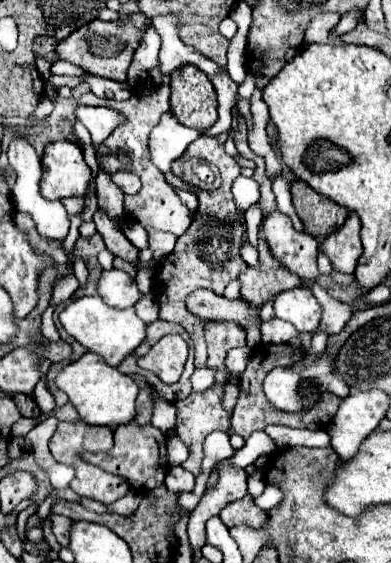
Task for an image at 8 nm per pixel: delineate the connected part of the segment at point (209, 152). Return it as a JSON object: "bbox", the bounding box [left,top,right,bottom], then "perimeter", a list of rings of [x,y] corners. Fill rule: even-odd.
{"bbox":[156,136,246,366],"perimeter":[[[210,136],[210,138],[198,138],[194,140],[182,158],[178,158],[172,164],[172,172],[182,178],[182,166],[184,166],[184,158],[202,158],[202,160],[210,160],[212,164],[218,166],[220,174],[222,174],[222,188],[214,190],[214,192],[204,192],[198,190],[198,210],[192,216],[192,224],[188,226],[188,230],[184,232],[184,236],[178,238],[176,248],[160,262],[160,270],[158,270],[158,282],[156,290],[158,290],[158,304],[160,304],[160,318],[166,322],[178,322],[180,326],[184,326],[184,330],[190,334],[190,338],[194,340],[194,350],[196,350],[196,366],[206,366],[206,342],[204,342],[204,318],[192,314],[186,306],[186,298],[200,288],[212,290],[214,294],[222,294],[224,288],[228,286],[230,280],[238,278],[240,272],[246,268],[246,262],[240,256],[240,248],[242,242],[246,238],[246,220],[244,214],[236,208],[234,196],[232,196],[232,182],[238,178],[238,174],[242,172],[242,166],[234,160],[234,156],[230,156],[224,148],[224,144],[220,142],[218,136]]]}

